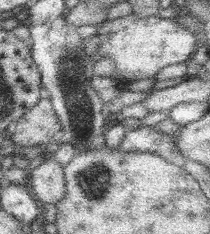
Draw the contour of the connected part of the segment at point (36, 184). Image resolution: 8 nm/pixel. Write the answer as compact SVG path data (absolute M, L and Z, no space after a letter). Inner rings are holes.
M46 158L30 173L31 196L40 203L54 204L62 199L65 190L65 179L61 165L53 158Z

